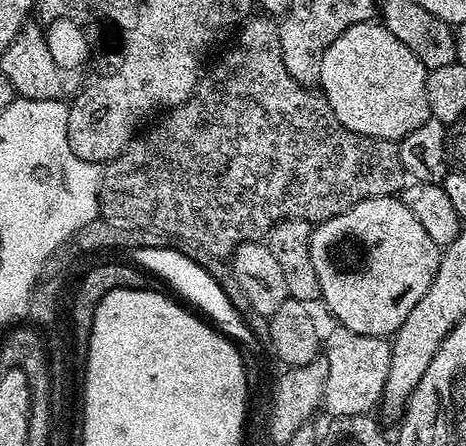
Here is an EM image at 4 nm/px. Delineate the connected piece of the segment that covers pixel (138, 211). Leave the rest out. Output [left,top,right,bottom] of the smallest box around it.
[98,16,408,259]

